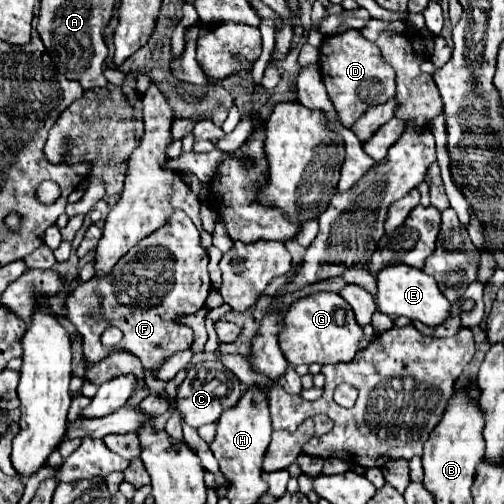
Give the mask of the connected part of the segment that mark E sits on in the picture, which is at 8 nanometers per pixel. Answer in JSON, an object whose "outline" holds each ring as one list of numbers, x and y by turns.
{"outline":[[405,264,389,266,389,268,381,270,381,274,377,276,377,288,379,288,377,306,383,314,407,316,407,318,419,320,427,326,439,326,451,316,449,300,441,294,435,278,425,274,423,270,417,270,417,268,411,268]]}

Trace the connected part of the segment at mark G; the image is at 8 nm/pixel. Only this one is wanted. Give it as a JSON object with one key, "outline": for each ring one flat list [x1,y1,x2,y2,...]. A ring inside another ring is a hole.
{"outline":[[317,292,293,302,289,318,285,318,285,342,281,350,289,364,339,364,351,362,357,354,357,342,363,338,363,328,357,326,351,306,333,292]]}

